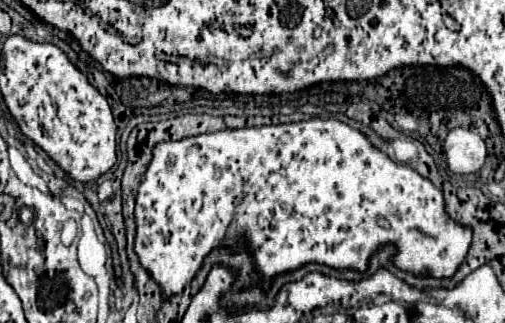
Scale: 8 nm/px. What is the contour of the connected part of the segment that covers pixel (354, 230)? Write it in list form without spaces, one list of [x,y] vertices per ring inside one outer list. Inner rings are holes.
[[[311,118],[307,122],[295,122],[295,124],[277,124],[277,126],[259,126],[259,128],[239,128],[239,130],[221,130],[217,134],[199,134],[191,138],[183,138],[181,142],[161,142],[161,146],[155,146],[153,150],[153,162],[149,164],[149,170],[145,172],[145,178],[139,186],[137,194],[137,206],[135,206],[135,224],[137,224],[137,238],[135,238],[135,252],[141,260],[141,264],[151,272],[153,280],[161,286],[163,296],[179,294],[183,288],[193,280],[193,276],[199,272],[203,258],[217,246],[233,246],[239,240],[249,240],[251,252],[255,256],[255,264],[259,272],[263,274],[265,286],[269,286],[269,280],[281,272],[289,272],[299,268],[307,262],[319,262],[333,268],[355,268],[359,272],[367,270],[369,256],[383,244],[397,244],[399,254],[395,256],[397,268],[413,270],[417,276],[427,274],[435,278],[453,276],[457,266],[465,260],[465,254],[469,250],[469,230],[461,230],[461,226],[453,226],[449,218],[445,218],[443,198],[441,192],[423,176],[419,176],[413,168],[407,164],[395,164],[387,154],[379,152],[369,144],[369,140],[355,128],[349,128],[347,124],[329,118]]]

